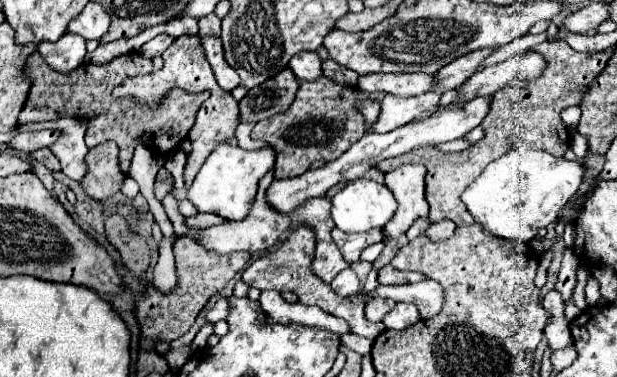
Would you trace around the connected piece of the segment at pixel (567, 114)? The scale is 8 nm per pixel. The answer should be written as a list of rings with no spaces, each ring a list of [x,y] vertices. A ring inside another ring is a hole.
[[[568,106],[562,110],[562,120],[566,122],[568,130],[574,132],[576,126],[578,126],[578,120],[580,120],[580,108],[578,106]]]

